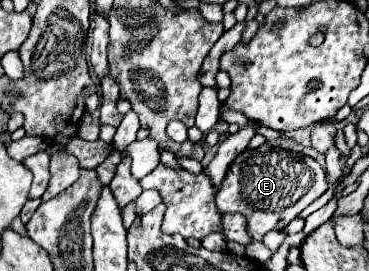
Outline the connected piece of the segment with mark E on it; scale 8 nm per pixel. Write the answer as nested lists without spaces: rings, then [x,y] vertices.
[[[262,144],[256,150],[244,150],[232,162],[222,188],[216,194],[216,206],[220,212],[242,214],[246,218],[246,228],[252,240],[262,240],[266,232],[286,228],[308,204],[320,198],[326,190],[326,172],[314,158]]]

